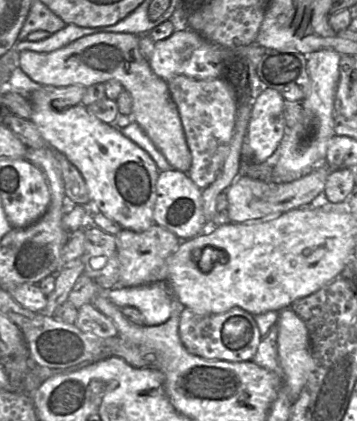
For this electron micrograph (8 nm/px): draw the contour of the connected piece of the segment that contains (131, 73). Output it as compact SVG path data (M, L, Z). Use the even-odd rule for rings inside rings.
M99 32L83 36L72 43L49 53L23 51L19 53L19 68L34 82L42 86L67 87L80 85L85 88L96 84L105 83L110 79L119 81L124 90L128 91L132 98L133 120L139 124L155 147L164 155L167 162L182 172L188 172L191 166L191 153L187 146L178 109L172 100L168 89L168 83L158 77L151 69L139 50L140 36L132 33Z

